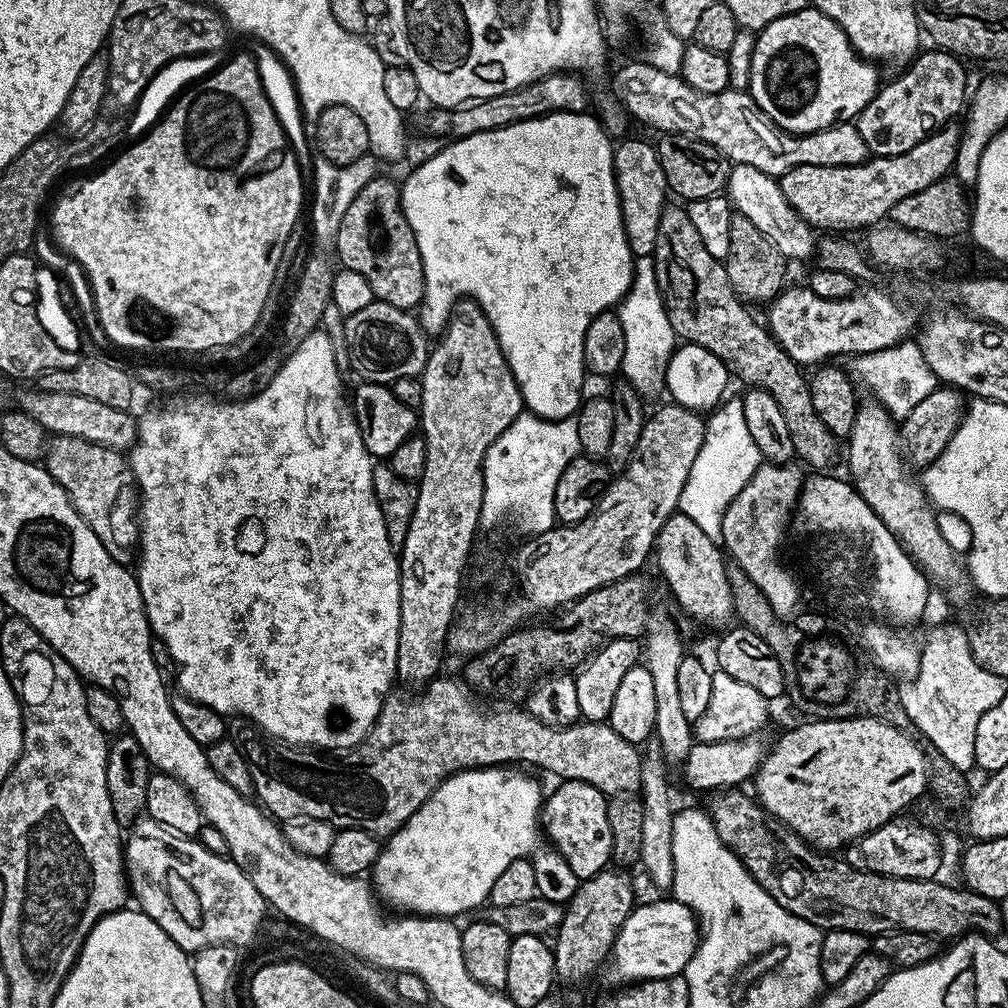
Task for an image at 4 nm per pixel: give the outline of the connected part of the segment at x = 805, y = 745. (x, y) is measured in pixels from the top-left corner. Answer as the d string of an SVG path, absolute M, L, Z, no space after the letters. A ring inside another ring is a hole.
M849 715L848 720L828 720L829 718L809 719L809 724L800 724L797 728L792 728L789 732L784 732L780 736L780 741L767 749L766 755L760 763L754 775L754 783L756 782L755 799L761 808L768 813L769 816L785 824L787 828L797 832L803 840L808 841L813 848L817 850L836 850L832 848L843 849L845 846L859 841L860 837L871 832L874 828L881 828L883 824L889 823L901 815L903 808L908 808L920 795L925 795L928 786L928 761L926 759L925 749L920 749L914 741L907 735L909 734L903 728L895 728L890 726L885 720L879 720L873 716Z

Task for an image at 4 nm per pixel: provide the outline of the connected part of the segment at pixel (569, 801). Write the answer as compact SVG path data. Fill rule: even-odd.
M565 780L557 783L552 793L547 793L542 804L542 832L547 843L563 856L574 870L577 881L584 881L609 867L612 860L612 831L608 821L608 801L603 793L584 781Z

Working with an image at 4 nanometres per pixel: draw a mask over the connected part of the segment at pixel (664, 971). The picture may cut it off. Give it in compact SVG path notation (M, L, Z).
M675 898L637 903L613 942L607 961L608 976L616 986L631 986L642 980L665 980L679 976L700 944L698 917Z

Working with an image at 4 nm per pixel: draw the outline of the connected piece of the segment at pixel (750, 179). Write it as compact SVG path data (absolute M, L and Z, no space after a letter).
M732 164L726 195L735 215L750 218L750 222L754 222L754 226L758 226L758 230L762 230L762 234L766 234L766 238L770 238L770 242L774 242L774 246L778 246L780 253L789 261L804 260L811 252L817 251L817 233L801 218L798 210L786 202L786 194L782 194L777 177L767 176L754 166Z

